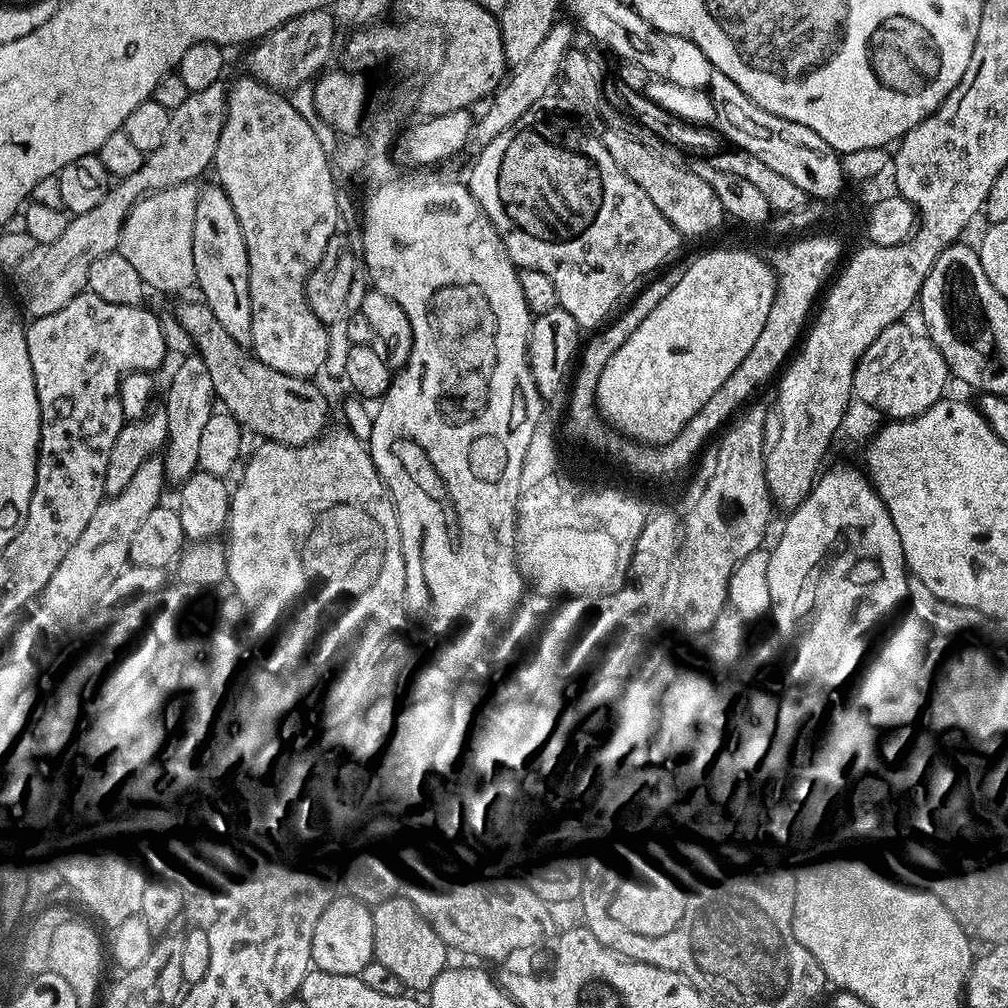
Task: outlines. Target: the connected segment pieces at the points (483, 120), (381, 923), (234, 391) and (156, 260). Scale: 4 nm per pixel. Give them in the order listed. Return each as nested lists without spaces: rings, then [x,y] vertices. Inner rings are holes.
[[[558,20],[546,34],[546,38],[533,51],[531,57],[526,62],[515,67],[505,82],[493,93],[489,101],[490,108],[480,117],[478,116],[473,123],[470,136],[467,138],[465,155],[474,158],[482,152],[496,138],[502,134],[503,130],[512,126],[514,122],[530,108],[532,105],[541,103],[548,90],[559,79],[564,67],[565,55],[573,47],[575,25],[568,20]]]
[[[398,894],[386,902],[372,908],[372,925],[374,926],[374,958],[382,962],[382,966],[392,971],[397,978],[402,978],[405,989],[416,994],[427,993],[432,987],[434,978],[449,967],[450,949],[438,938],[434,926],[418,914],[418,910],[408,901],[407,896]]]
[[[199,299],[188,300],[174,308],[174,315],[178,322],[182,322],[182,330],[190,334],[192,347],[195,355],[206,362],[206,371],[210,373],[210,382],[214,382],[216,400],[221,404],[223,411],[230,413],[240,423],[241,428],[249,433],[257,432],[264,440],[275,440],[278,444],[308,444],[311,440],[317,440],[323,436],[329,427],[328,421],[328,400],[318,385],[312,384],[311,379],[303,376],[291,376],[282,374],[282,370],[270,370],[256,357],[245,345],[234,342],[229,332],[214,318],[214,310],[210,310],[207,304]]]
[[[195,183],[179,184],[145,196],[130,210],[120,235],[118,251],[126,258],[126,262],[130,262],[130,266],[134,266],[134,270],[138,270],[138,274],[142,274],[144,283],[149,289],[157,288],[160,292],[184,292],[188,287],[191,289],[195,285],[192,239],[194,238],[194,210],[197,195],[198,188]]]

